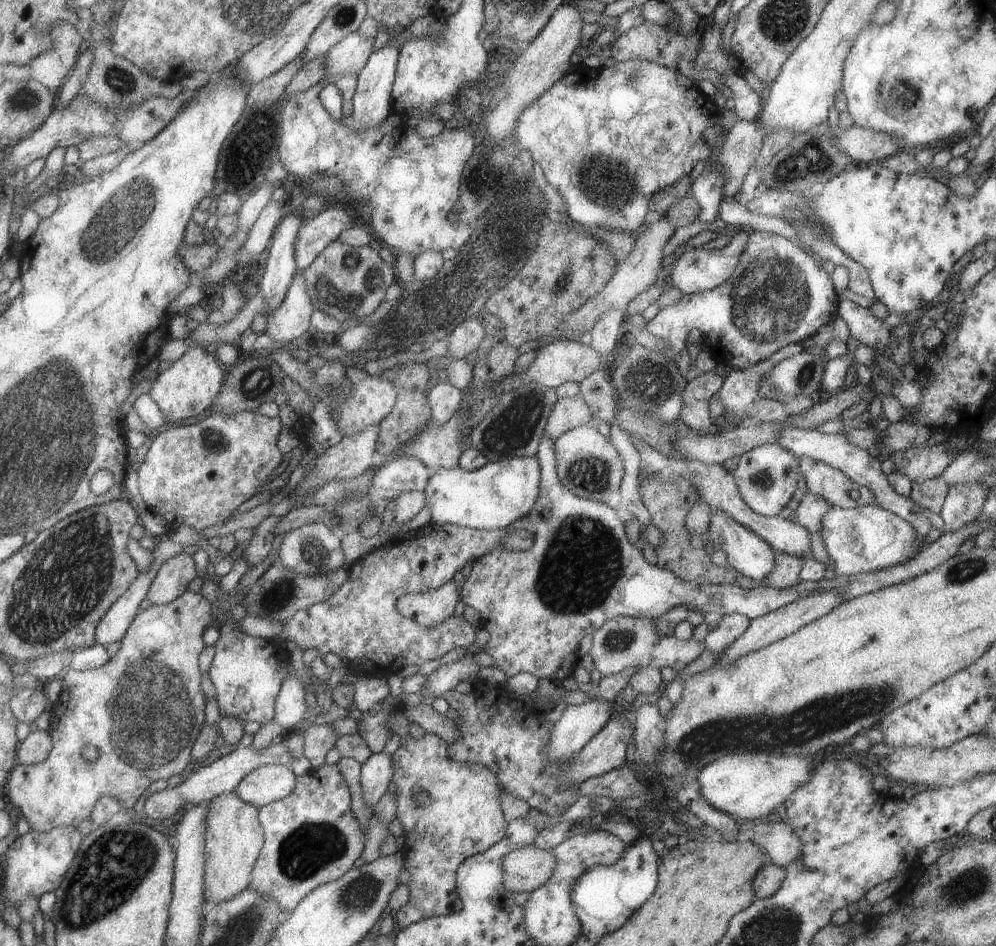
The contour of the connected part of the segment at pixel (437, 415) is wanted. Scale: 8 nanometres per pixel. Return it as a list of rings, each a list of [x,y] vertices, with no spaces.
[[[439,379],[427,393],[432,423],[436,426],[445,424],[455,414],[461,400],[463,400],[463,391],[451,386],[446,380]]]

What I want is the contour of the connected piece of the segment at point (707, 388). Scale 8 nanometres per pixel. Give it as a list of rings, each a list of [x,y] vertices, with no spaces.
[[[715,369],[700,373],[699,376],[686,381],[681,392],[683,408],[679,418],[693,432],[703,435],[716,434],[713,430],[717,430],[717,426],[709,418],[707,402],[712,394],[719,392],[723,381],[723,374],[719,374]]]

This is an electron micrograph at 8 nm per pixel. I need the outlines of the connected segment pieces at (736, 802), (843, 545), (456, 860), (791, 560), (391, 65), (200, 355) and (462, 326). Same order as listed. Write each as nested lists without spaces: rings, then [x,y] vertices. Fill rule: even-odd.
[[[754,751],[718,756],[702,768],[697,774],[696,781],[699,782],[699,796],[707,804],[734,818],[739,816],[750,821],[767,817],[775,812],[799,784],[805,784],[811,778],[813,770],[815,770],[813,754],[785,756]]]
[[[877,504],[853,509],[831,505],[821,518],[821,530],[818,533],[823,536],[825,550],[837,576],[875,572],[903,564],[927,545],[925,540],[922,543],[917,542],[915,530],[909,522]]]
[[[425,733],[421,738],[410,735],[403,738],[401,749],[391,753],[393,776],[386,792],[395,794],[395,818],[403,828],[404,843],[399,850],[403,852],[403,867],[409,872],[409,902],[394,912],[393,919],[403,930],[409,924],[431,918],[447,916],[462,909],[462,902],[455,888],[455,872],[459,864],[467,857],[485,852],[490,846],[505,836],[505,822],[499,800],[500,784],[491,770],[480,764],[459,764],[447,756],[447,743],[435,733]],[[415,792],[425,792],[429,796],[427,806],[419,806],[413,798]]]
[[[774,551],[774,561],[775,566],[773,566],[771,572],[761,582],[757,582],[757,585],[786,589],[800,581],[798,574],[801,566],[803,566],[804,558]]]
[[[391,39],[386,42],[383,48],[373,50],[369,54],[365,66],[357,75],[351,114],[343,120],[345,126],[349,126],[353,130],[361,130],[365,126],[375,126],[375,124],[391,118],[391,88],[396,70],[397,56],[397,44]]]
[[[192,346],[165,371],[158,374],[148,391],[166,422],[187,423],[204,416],[221,390],[225,371],[209,346]]]
[[[467,318],[454,327],[449,334],[449,346],[445,356],[449,361],[468,358],[478,352],[479,342],[484,337],[486,335],[481,321],[477,318]]]

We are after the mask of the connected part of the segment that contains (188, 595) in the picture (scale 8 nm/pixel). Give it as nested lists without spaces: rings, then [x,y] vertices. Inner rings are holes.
[[[186,590],[175,600],[168,602],[166,605],[150,605],[141,612],[136,612],[135,618],[131,621],[129,628],[125,631],[123,638],[120,640],[120,648],[114,656],[108,658],[108,661],[95,669],[76,671],[68,668],[60,677],[62,688],[58,694],[57,701],[51,705],[50,721],[48,733],[52,742],[51,750],[41,762],[37,764],[19,764],[15,765],[10,772],[8,781],[2,792],[4,799],[11,803],[13,809],[19,816],[25,818],[31,831],[47,832],[53,830],[56,826],[74,826],[76,827],[83,820],[87,820],[92,813],[95,803],[101,796],[111,796],[115,798],[121,808],[131,811],[133,804],[139,796],[146,794],[145,788],[155,780],[168,779],[173,774],[180,774],[188,763],[191,763],[190,752],[199,730],[204,724],[204,706],[205,696],[201,688],[201,672],[197,666],[198,656],[204,647],[202,635],[211,623],[211,608],[207,601],[200,593]],[[86,745],[92,745],[97,751],[97,758],[93,761],[83,759],[81,750]]]

